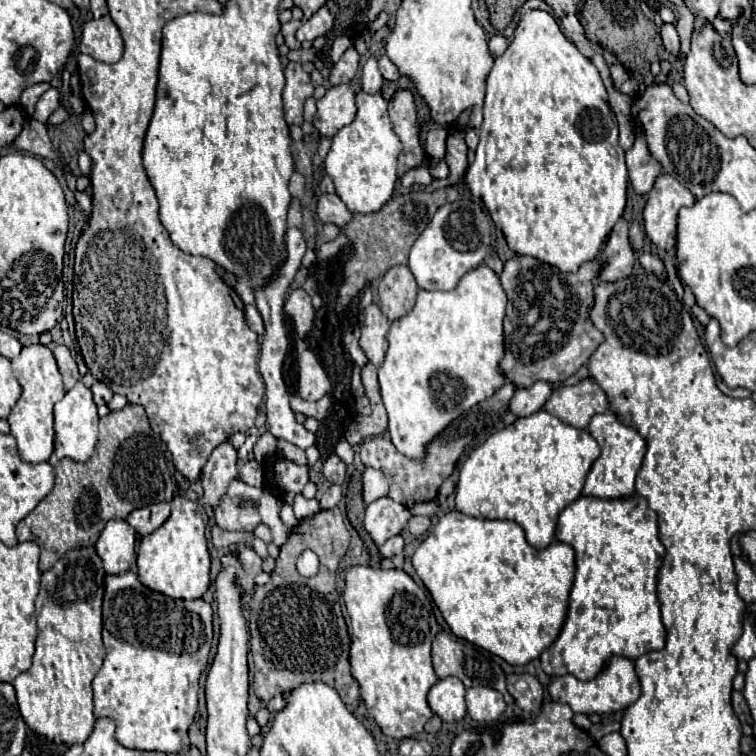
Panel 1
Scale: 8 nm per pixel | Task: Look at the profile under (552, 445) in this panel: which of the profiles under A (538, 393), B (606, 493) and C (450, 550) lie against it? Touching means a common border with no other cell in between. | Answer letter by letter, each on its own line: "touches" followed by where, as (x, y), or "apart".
A: touches (531, 414)
B: touches (594, 461)
C: touches (506, 519)

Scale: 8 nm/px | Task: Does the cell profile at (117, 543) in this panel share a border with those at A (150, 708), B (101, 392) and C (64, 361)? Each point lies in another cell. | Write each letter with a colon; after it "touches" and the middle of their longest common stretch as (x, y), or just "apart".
A: touches (121, 572)
B: apart
C: apart

